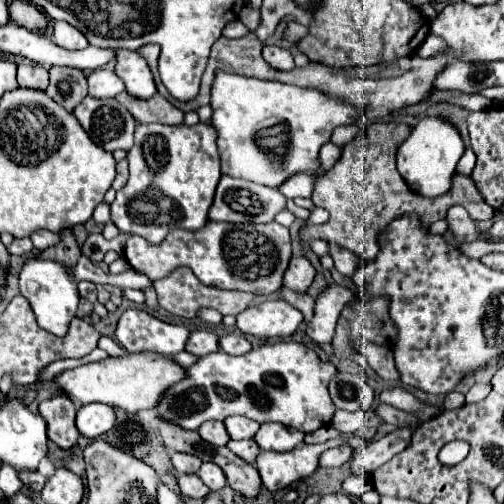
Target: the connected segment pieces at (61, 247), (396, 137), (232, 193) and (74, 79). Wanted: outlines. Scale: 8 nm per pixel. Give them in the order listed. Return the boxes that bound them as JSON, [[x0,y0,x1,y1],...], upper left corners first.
[[35,230,81,272],[301,122,495,260],[209,176,287,224],[45,66,87,112]]

